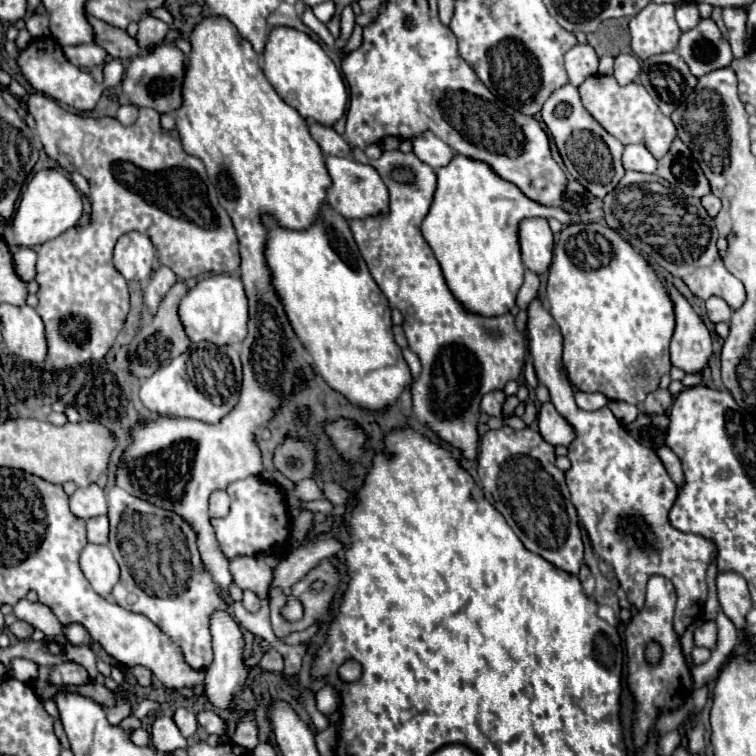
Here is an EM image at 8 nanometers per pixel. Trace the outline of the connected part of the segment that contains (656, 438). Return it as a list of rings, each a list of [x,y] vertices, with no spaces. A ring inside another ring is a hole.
[[[640,414],[632,424],[628,424],[628,432],[640,440],[640,444],[648,448],[660,448],[666,444],[668,432],[668,416],[644,416]]]

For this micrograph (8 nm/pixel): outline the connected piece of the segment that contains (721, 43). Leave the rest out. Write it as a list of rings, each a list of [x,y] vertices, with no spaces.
[[[712,18],[700,20],[698,26],[680,36],[678,54],[690,66],[694,76],[704,76],[716,68],[730,66],[732,50],[728,40],[722,38]]]

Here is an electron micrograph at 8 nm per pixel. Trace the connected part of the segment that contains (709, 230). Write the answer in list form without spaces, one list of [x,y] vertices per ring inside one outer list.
[[[626,172],[620,184],[604,198],[604,218],[612,230],[650,262],[682,278],[694,296],[702,300],[720,296],[732,310],[738,310],[746,302],[744,286],[724,268],[718,248],[710,246],[716,244],[718,232],[714,218],[708,216],[700,198],[684,196],[680,188],[672,188],[672,184],[656,174]]]

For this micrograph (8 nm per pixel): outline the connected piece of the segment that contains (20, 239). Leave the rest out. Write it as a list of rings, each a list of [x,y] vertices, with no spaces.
[[[44,168],[44,170],[36,172],[34,178],[28,182],[26,192],[20,198],[20,206],[14,214],[10,234],[12,234],[14,244],[32,248],[32,246],[44,244],[44,242],[64,234],[72,226],[76,226],[80,216],[82,216],[82,194],[70,182],[66,172],[54,170],[54,168]]]

